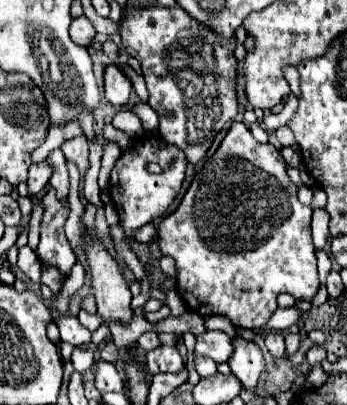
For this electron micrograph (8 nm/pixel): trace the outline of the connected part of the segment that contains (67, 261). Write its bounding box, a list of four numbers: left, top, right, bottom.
[36,187,76,277]

